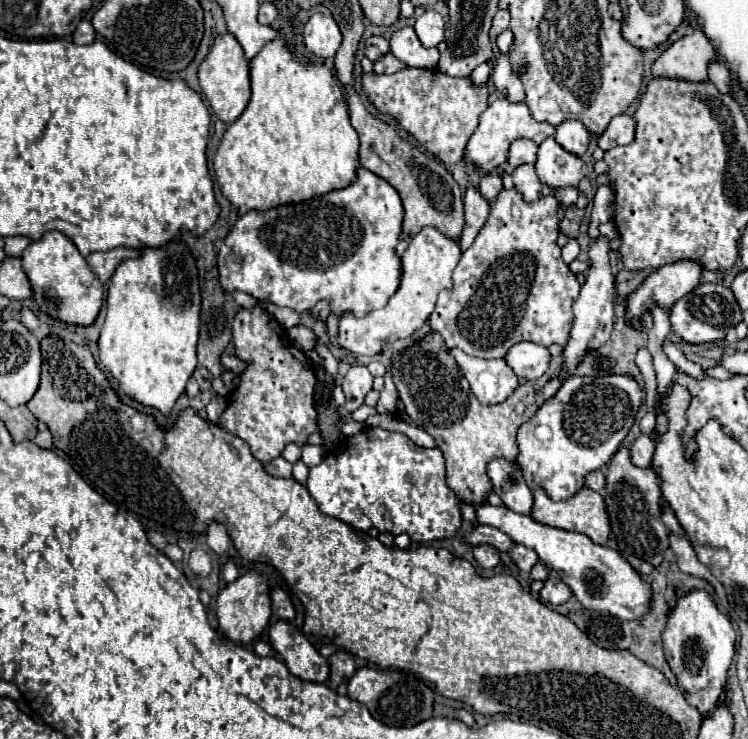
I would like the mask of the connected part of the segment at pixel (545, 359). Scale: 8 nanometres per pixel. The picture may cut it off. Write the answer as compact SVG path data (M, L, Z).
M519 342L511 346L505 354L505 362L509 364L509 368L525 380L537 380L539 376L543 376L549 366L549 360L549 350L533 342Z

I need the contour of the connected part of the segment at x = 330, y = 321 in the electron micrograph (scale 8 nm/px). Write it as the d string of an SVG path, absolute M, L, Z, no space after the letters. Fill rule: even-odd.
M331 315L327 318L326 325L327 325L327 332L329 335L329 338L335 347L340 347L338 344L338 324L339 324L339 319L337 316Z

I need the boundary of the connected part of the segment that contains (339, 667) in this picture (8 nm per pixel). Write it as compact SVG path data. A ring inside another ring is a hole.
M337 650L329 658L329 664L331 664L331 678L329 678L329 688L331 690L337 690L337 686L341 682L347 682L355 674L355 660L345 650Z

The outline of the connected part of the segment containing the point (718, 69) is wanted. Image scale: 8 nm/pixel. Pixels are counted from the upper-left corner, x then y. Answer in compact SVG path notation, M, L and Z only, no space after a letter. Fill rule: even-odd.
M713 60L713 62L709 62L709 80L717 86L717 90L719 90L721 94L729 92L731 78L729 78L729 70L727 70L727 66L725 66L721 60Z

